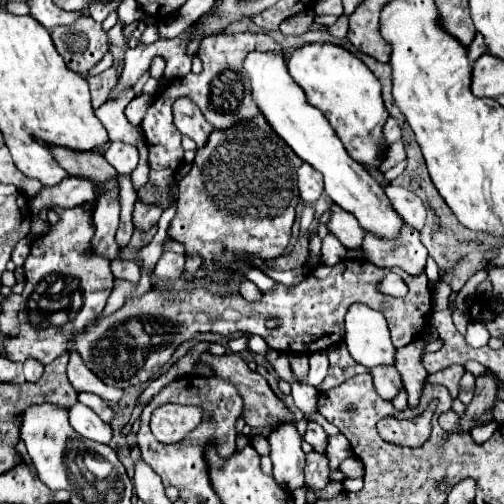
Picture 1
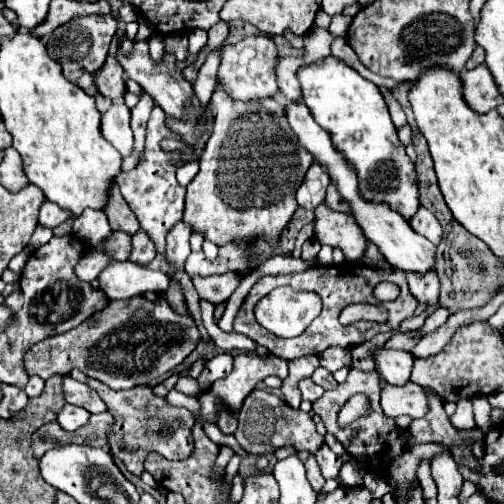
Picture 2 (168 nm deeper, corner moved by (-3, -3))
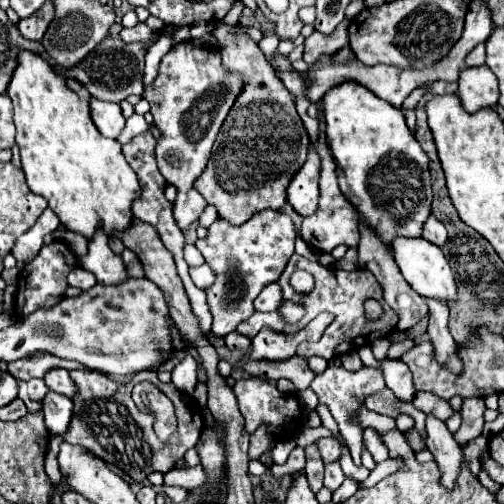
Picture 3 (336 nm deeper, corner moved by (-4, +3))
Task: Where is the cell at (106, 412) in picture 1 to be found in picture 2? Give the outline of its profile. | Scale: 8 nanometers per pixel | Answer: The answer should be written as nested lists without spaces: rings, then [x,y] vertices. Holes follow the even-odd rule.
[[[69,375],[63,379],[63,391],[65,391],[67,403],[85,407],[89,413],[103,413],[103,411],[107,411],[107,405],[103,403],[103,399],[99,399],[99,395],[91,387],[71,379]]]

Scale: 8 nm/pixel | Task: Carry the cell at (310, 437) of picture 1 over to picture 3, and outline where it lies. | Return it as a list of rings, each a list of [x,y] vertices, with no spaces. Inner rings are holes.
[[[336,461],[336,463],[330,463],[330,465],[326,465],[326,477],[324,477],[324,487],[326,489],[330,489],[332,493],[342,485],[342,481],[344,481],[344,473],[342,473],[342,469],[340,469],[340,463]]]

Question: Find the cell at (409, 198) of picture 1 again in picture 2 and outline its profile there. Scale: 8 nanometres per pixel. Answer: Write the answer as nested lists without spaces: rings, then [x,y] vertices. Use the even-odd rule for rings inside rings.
[[[419,207],[419,211],[415,211],[415,215],[409,219],[409,225],[413,227],[413,231],[417,231],[419,235],[427,237],[431,243],[439,243],[441,241],[441,225],[437,221],[437,217],[427,211],[425,207]]]

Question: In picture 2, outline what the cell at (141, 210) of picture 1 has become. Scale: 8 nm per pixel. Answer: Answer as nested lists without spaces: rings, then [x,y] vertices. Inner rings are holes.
[[[139,229],[139,231],[133,235],[133,251],[131,251],[129,261],[139,263],[139,265],[145,265],[145,263],[149,263],[155,255],[157,255],[155,245],[151,243],[151,239],[147,239],[147,233],[145,233],[143,229]]]

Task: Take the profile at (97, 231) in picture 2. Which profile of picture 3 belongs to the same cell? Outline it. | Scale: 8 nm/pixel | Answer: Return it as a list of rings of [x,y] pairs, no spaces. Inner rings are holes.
[[[98,231],[96,237],[88,243],[88,252],[80,257],[78,265],[94,273],[96,281],[102,285],[118,285],[128,279],[122,259],[112,253],[108,237],[102,231]]]

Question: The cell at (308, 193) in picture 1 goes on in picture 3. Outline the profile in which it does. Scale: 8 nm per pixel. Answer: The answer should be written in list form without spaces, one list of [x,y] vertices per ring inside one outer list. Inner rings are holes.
[[[310,151],[306,163],[298,169],[296,177],[292,177],[292,183],[286,189],[288,205],[292,205],[292,209],[300,217],[308,217],[316,213],[318,177],[320,177],[320,159],[316,151]]]

